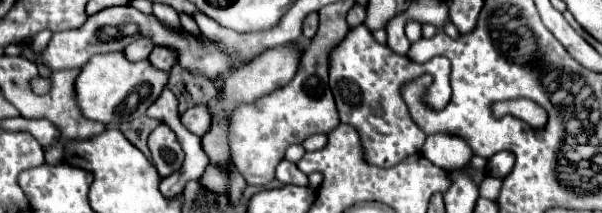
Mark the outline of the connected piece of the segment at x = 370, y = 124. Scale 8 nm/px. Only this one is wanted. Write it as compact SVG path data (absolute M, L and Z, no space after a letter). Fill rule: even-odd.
M362 25L352 27L348 35L330 51L330 89L340 111L340 121L358 129L368 163L392 167L406 157L420 153L426 133L414 125L414 119L402 99L402 87L420 75L436 73L437 70L450 73L450 61L444 56L434 57L425 64L408 61L408 57L396 55L388 45L376 43L372 33Z

